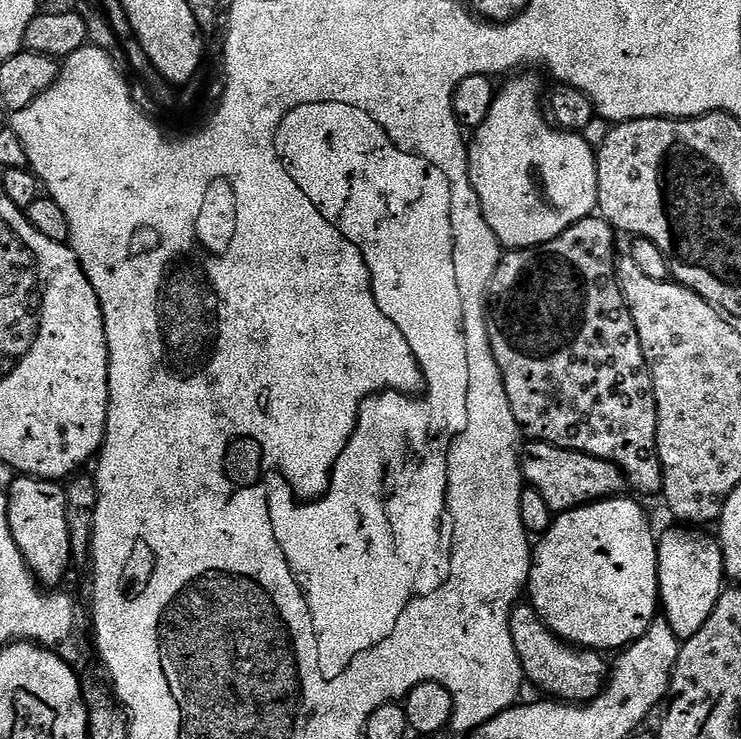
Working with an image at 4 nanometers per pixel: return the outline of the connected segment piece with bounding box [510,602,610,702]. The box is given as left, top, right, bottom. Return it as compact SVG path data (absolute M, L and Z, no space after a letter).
M520 602L513 608L510 618L510 634L514 638L514 650L520 659L520 665L527 683L529 685L531 683L537 684L549 697L560 702L587 702L604 690L605 683L610 675L610 668L609 665L604 665L604 660L600 657L603 655L596 650L577 651L567 640L561 640L559 636L555 636L544 625L544 619L534 611L531 603Z

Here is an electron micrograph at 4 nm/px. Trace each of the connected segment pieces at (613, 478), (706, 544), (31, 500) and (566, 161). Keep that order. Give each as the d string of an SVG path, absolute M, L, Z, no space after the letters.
M532 442L529 445L522 452L522 475L531 487L539 490L553 510L579 508L589 502L616 498L623 493L620 491L624 486L626 488L625 473L610 460L559 448L557 444L547 442Z
M692 528L670 530L659 537L659 590L664 619L683 642L705 624L724 589L724 555L719 541Z
M20 474L15 479L12 492L7 493L8 521L14 542L18 542L18 550L22 550L28 569L41 585L48 590L55 589L63 582L68 567L74 564L64 488L55 480L39 480L36 476Z
M512 80L505 88L501 87L497 91L496 100L490 106L490 114L486 114L486 122L482 122L482 126L478 126L474 130L476 141L471 141L468 144L468 173L470 174L470 182L478 194L480 205L484 207L484 214L490 222L490 230L494 230L494 234L505 249L539 249L541 246L557 240L570 226L574 226L580 220L584 220L587 216L593 215L598 208L598 166L596 165L596 152L594 148L584 140L581 133L565 132L548 122L540 124L540 116L542 120L542 104L541 101L540 104L536 101L535 90L528 84L519 84L518 81Z

